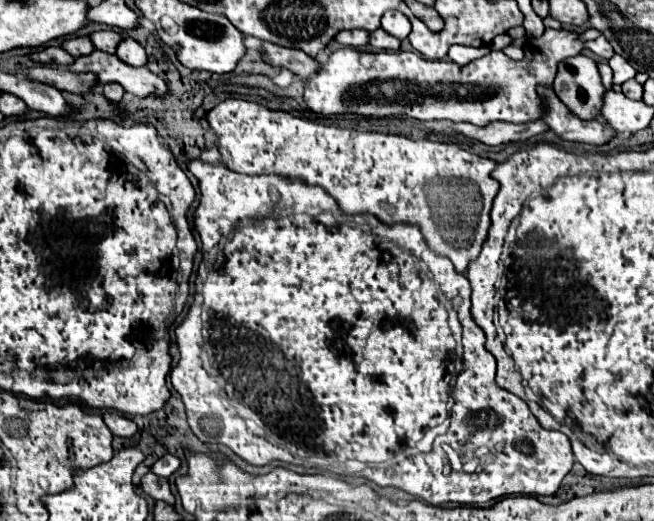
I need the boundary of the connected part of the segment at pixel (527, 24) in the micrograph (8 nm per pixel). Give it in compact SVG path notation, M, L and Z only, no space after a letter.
M530 12L530 14L524 14L524 28L526 28L526 34L528 36L542 36L544 32L544 24L542 24L542 18L536 16L536 12Z

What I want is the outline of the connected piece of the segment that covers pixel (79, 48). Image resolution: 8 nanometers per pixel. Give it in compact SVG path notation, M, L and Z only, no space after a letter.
M70 38L70 40L66 40L64 44L62 44L62 48L66 50L66 52L70 52L74 58L78 58L78 56L82 56L82 54L92 54L96 48L94 48L94 44L90 42L90 38Z

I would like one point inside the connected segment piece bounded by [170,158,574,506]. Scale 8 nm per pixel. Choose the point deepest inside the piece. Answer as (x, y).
(322, 330)

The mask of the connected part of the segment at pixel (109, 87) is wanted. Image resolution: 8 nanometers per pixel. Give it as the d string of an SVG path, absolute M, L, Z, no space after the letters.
M110 82L110 84L104 84L104 96L110 100L110 102L120 102L122 100L122 96L124 96L124 90L122 90L122 86L120 84L116 84L116 82Z

